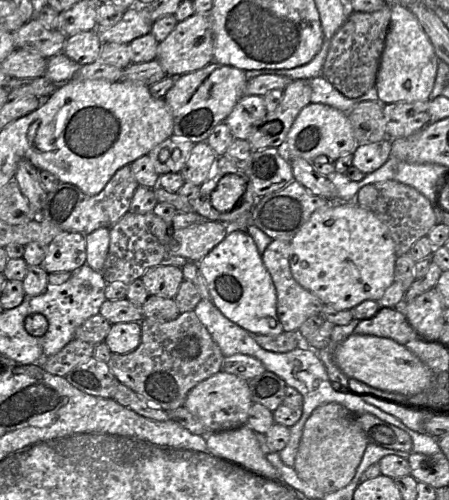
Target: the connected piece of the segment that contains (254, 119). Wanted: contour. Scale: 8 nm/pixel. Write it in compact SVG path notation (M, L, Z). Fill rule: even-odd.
M243 96L225 119L234 138L248 140L254 127L266 116L263 96Z

